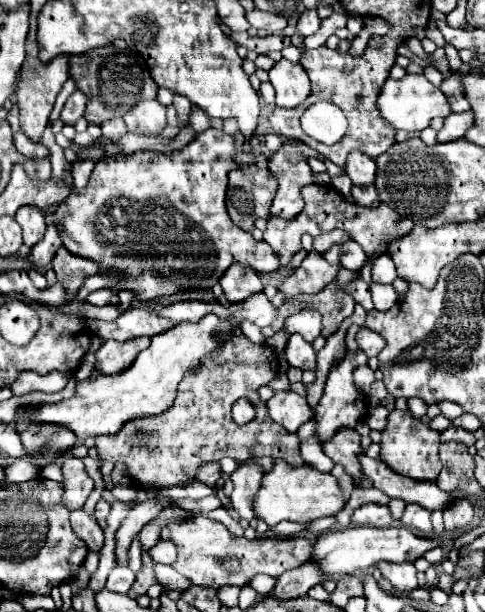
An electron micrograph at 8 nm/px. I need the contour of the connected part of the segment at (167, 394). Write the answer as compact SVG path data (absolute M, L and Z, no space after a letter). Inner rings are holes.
M207 314L199 322L183 322L163 334L151 338L151 346L143 350L129 370L113 376L97 376L77 382L75 394L69 400L55 404L41 404L29 416L33 424L57 424L71 430L77 438L117 434L121 426L135 418L157 416L173 406L175 388L181 378L195 366L205 354L219 350L233 336L229 320L221 320L215 314Z

